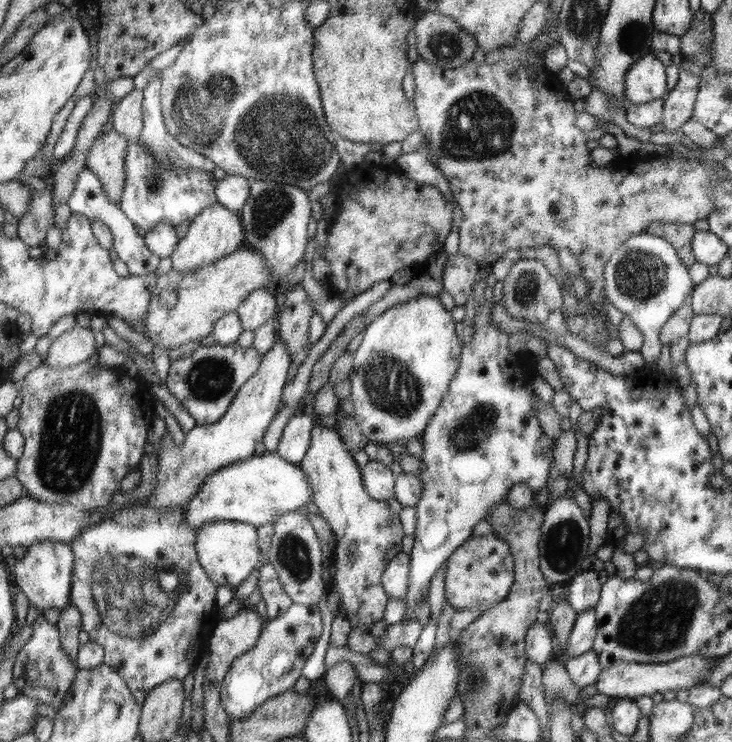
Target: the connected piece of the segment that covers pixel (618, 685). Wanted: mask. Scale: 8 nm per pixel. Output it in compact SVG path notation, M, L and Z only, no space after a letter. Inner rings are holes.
M694 654L678 658L675 661L658 664L640 664L638 662L618 662L610 668L603 669L599 680L595 682L597 692L609 698L637 699L640 696L665 693L695 687L697 682L707 674L707 670L715 664L715 658Z

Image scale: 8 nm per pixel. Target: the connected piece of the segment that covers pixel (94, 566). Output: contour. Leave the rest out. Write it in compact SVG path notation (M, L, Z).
M140 506L140 508L130 508L130 510L125 510L119 512L114 516L114 518L108 518L108 520L103 520L98 524L92 525L90 528L84 529L81 533L69 543L71 546L72 552L75 554L75 562L72 565L72 570L74 570L74 576L71 578L71 604L73 604L81 614L82 626L81 630L88 632L89 640L92 642L97 642L100 646L103 646L103 650L106 652L104 654L104 663L108 666L111 666L114 670L119 671L119 674L122 675L127 681L127 685L131 687L133 691L135 690L144 690L145 692L156 689L159 685L162 685L164 682L171 680L172 678L177 678L180 682L183 682L184 678L193 672L207 651L207 642L211 636L212 630L212 608L216 608L216 589L217 585L208 578L207 571L203 569L203 566L199 563L198 557L198 545L195 542L195 530L190 528L186 522L184 522L184 512L182 508L174 508L174 510L156 510L156 508L150 508L150 506Z

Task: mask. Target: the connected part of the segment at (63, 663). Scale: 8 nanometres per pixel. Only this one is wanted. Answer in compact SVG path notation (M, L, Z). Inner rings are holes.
M39 614L32 626L32 636L14 660L13 682L19 687L19 694L57 709L69 693L78 668L75 661L70 661L70 657L64 653L60 633L55 624L50 624L44 614Z

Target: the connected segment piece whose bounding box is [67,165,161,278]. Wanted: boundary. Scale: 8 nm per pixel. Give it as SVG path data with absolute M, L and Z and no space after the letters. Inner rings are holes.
M84 166L84 171L78 175L74 185L74 193L67 200L72 213L82 214L91 220L100 220L111 230L113 234L113 247L118 253L119 259L125 262L130 275L137 278L146 276L150 273L158 273L158 264L161 258L156 256L144 242L144 239L138 233L138 227L123 213L120 206L115 206L105 192L100 179L90 171L88 166Z

